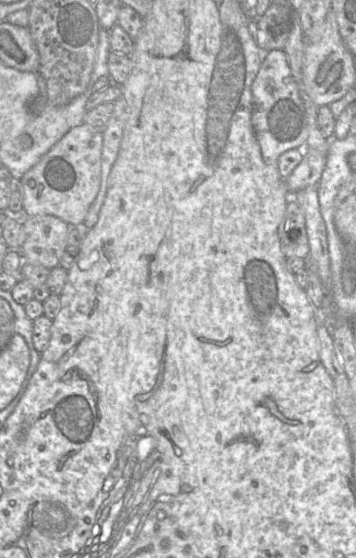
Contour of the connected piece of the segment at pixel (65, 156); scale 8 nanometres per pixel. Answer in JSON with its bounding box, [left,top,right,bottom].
[21,123,102,226]

